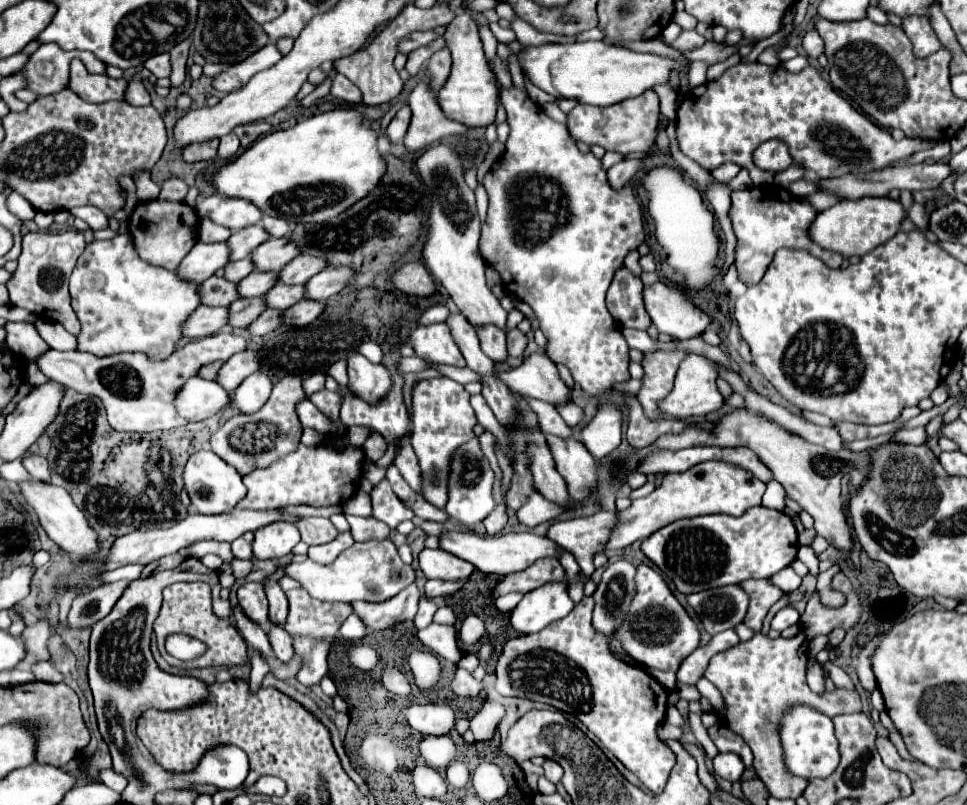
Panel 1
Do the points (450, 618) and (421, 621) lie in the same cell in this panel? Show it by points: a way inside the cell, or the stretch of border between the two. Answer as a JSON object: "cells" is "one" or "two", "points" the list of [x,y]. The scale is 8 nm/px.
{"cells":"two","points":[[433,622],[433,618],[435,617],[436,611],[439,609],[440,604]]}

